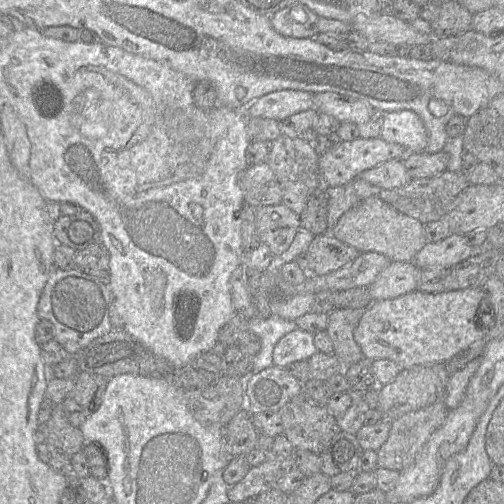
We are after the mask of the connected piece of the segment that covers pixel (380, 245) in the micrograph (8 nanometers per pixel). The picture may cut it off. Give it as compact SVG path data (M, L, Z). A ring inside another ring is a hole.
M374 196L365 198L346 211L338 219L331 234L341 242L356 248L360 253L377 252L391 262L414 262L417 253L427 243L420 221L397 211Z

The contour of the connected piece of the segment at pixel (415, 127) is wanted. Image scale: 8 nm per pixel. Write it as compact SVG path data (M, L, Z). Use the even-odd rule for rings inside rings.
M411 110L382 114L380 137L388 143L403 146L407 153L425 151L428 140L422 119Z

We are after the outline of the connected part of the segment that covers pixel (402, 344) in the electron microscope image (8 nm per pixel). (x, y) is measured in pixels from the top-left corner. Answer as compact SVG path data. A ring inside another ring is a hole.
M480 288L426 293L418 290L397 298L374 300L363 310L353 337L368 360L389 359L401 369L418 365L446 363L475 342L484 342L484 329L476 321L477 309L483 298Z

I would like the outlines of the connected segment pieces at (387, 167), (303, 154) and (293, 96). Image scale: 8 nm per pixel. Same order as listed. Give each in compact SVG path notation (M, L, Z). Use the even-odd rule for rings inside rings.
M403 159L388 160L364 171L357 178L383 189L400 188L412 180L407 173Z
M281 136L271 142L266 164L275 174L282 190L282 203L298 216L305 209L307 198L314 190L323 187L319 172L319 155L302 137Z
M292 89L270 92L249 104L246 114L249 118L282 121L293 114L313 108L313 96L310 92Z

